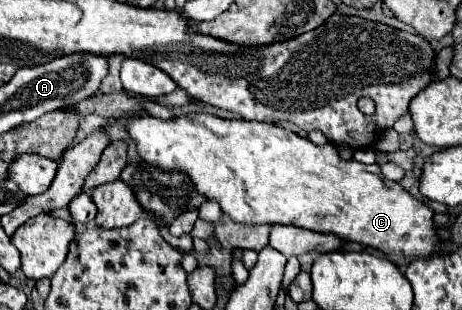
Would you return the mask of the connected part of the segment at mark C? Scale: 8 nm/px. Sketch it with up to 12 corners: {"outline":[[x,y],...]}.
{"outline":[[134,117],[140,161],[246,225],[430,257],[434,211],[280,127]]}

